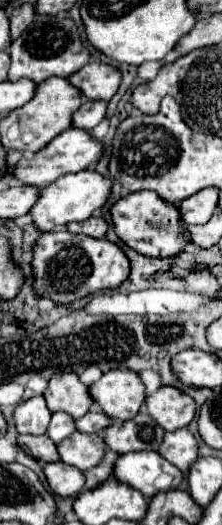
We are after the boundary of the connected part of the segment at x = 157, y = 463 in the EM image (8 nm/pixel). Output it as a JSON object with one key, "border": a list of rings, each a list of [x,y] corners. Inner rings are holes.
{"border":[[[143,450],[123,454],[115,464],[115,478],[153,498],[159,492],[177,488],[183,480],[183,472],[159,452]]]}

